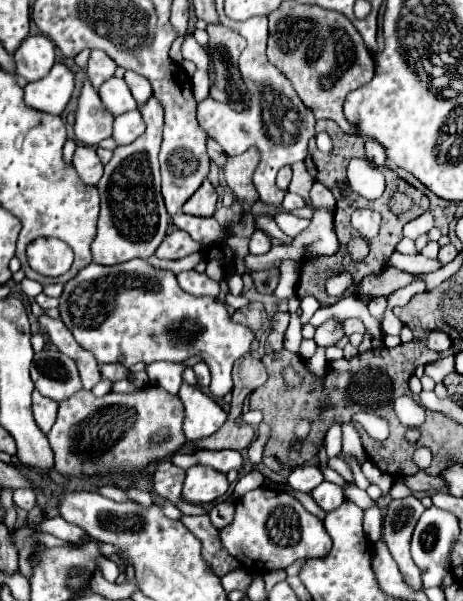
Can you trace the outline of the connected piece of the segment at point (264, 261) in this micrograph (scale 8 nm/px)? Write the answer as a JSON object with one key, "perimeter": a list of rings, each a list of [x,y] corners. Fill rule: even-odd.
{"perimeter":[[[320,208],[314,212],[310,226],[304,232],[300,232],[290,244],[272,246],[272,250],[262,254],[262,256],[248,254],[244,258],[244,268],[248,272],[268,270],[270,266],[278,266],[282,260],[300,261],[308,251],[314,252],[316,256],[332,256],[338,250],[340,250],[340,242],[338,242],[336,232],[334,232],[332,214],[324,208]]]}

